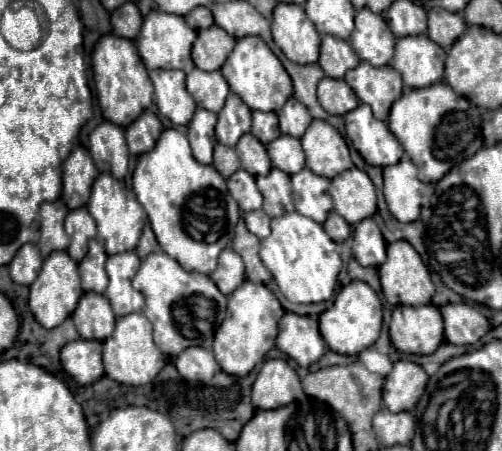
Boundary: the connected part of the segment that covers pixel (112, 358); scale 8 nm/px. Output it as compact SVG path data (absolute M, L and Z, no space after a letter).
M131 313L117 319L113 335L103 341L103 365L107 377L125 385L145 385L165 367L165 355L153 343L153 329L143 313Z

